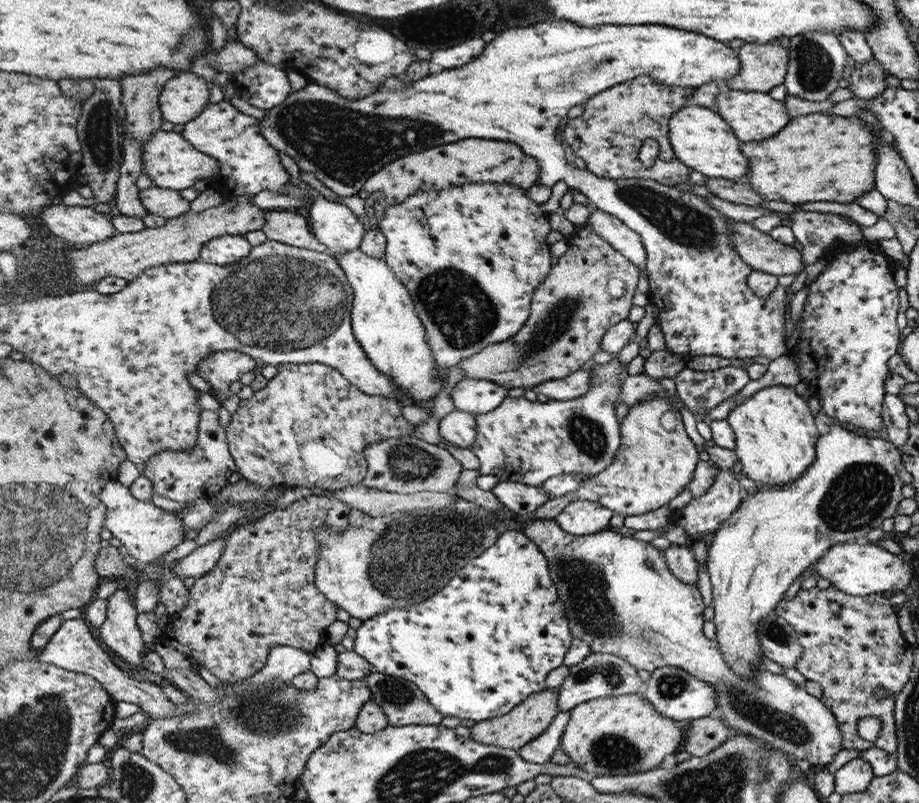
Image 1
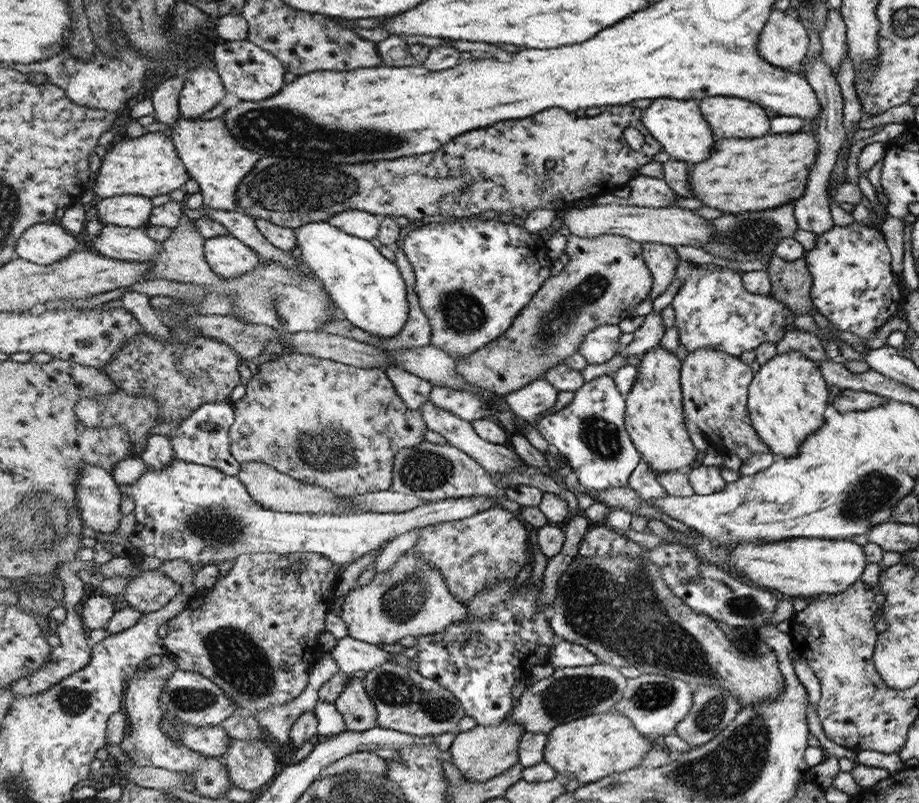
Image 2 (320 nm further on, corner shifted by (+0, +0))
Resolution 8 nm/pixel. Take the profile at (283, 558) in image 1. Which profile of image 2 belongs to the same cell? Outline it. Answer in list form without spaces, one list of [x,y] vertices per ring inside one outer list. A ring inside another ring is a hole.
[[[308,552],[240,555],[221,581],[192,596],[186,610],[168,623],[166,654],[172,655],[180,669],[199,671],[213,679],[238,703],[238,711],[245,714],[254,716],[259,710],[294,701],[310,683],[311,665],[327,652],[319,638],[324,632],[324,614],[333,604],[332,592],[336,588],[336,570],[330,561]],[[296,564],[302,566],[300,571],[296,571]]]

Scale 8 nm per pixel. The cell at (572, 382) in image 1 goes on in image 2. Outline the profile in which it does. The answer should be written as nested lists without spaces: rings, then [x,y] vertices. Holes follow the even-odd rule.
[[[540,378],[502,397],[516,418],[537,422],[539,417],[554,406],[558,393],[545,378]]]

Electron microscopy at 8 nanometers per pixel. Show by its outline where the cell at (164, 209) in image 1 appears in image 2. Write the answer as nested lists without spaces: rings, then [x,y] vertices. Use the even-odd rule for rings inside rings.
[[[126,194],[103,199],[98,203],[97,210],[103,224],[145,228],[155,207],[153,198],[142,194]]]

